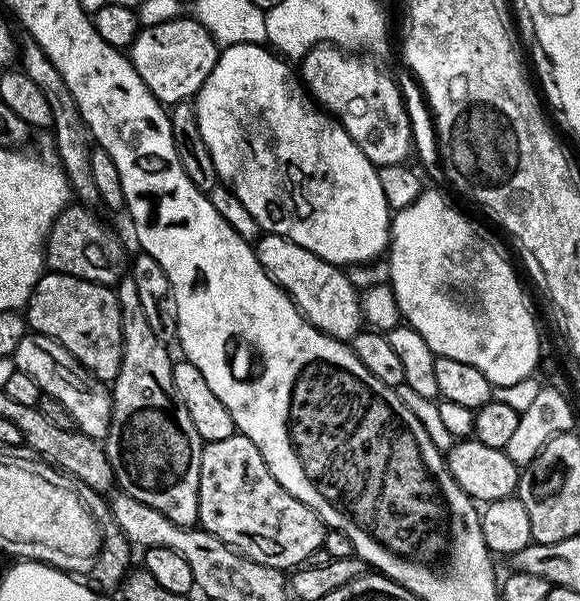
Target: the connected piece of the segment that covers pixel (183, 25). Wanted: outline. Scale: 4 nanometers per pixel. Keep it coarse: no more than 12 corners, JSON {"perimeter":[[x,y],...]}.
{"perimeter":[[199,19],[143,26],[130,64],[163,105],[193,100],[220,54]]}

